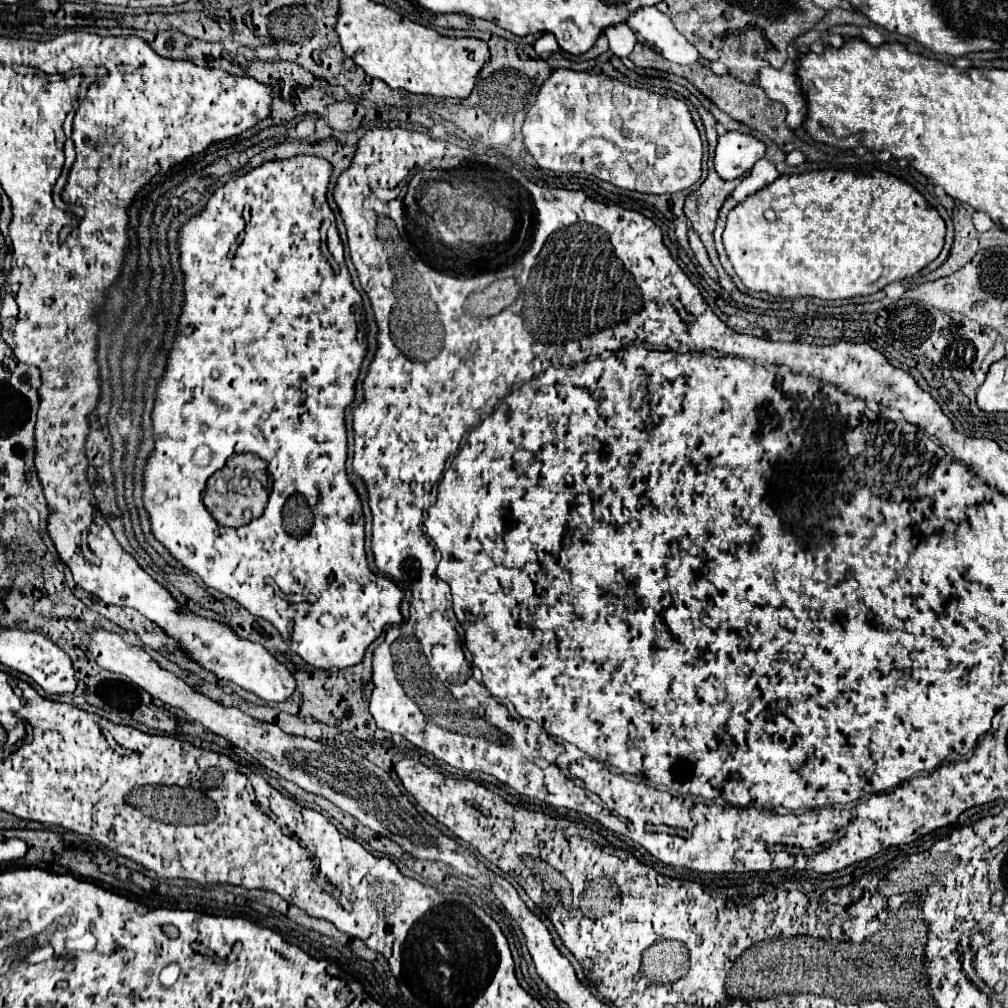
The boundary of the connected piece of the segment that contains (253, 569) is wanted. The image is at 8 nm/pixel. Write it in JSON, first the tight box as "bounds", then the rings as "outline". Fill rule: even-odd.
{"bounds":[143,154,405,670],"outline":[[[301,154],[301,156],[293,156],[293,158],[283,158],[283,160],[267,160],[261,166],[253,168],[251,172],[247,172],[243,176],[235,176],[225,186],[217,188],[211,194],[207,206],[181,226],[179,236],[177,236],[177,248],[179,248],[179,266],[181,266],[181,272],[183,272],[183,300],[185,302],[183,302],[181,316],[179,316],[179,332],[177,332],[179,336],[173,340],[173,348],[167,356],[167,368],[161,374],[161,378],[157,380],[155,402],[153,402],[153,412],[151,412],[155,448],[153,448],[153,452],[149,454],[149,458],[143,466],[143,506],[149,514],[153,536],[187,570],[199,574],[209,588],[215,588],[215,590],[223,592],[225,596],[229,596],[231,600],[239,602],[253,616],[269,620],[279,630],[281,638],[287,640],[289,648],[295,654],[299,654],[307,664],[311,664],[313,668],[319,668],[319,670],[349,668],[349,666],[359,664],[365,656],[367,646],[385,630],[385,626],[391,626],[391,624],[403,620],[401,602],[403,602],[403,596],[405,596],[403,590],[391,578],[379,576],[369,568],[367,554],[365,554],[363,508],[361,508],[361,500],[359,500],[353,484],[349,482],[347,470],[345,470],[345,460],[347,460],[345,408],[355,400],[355,382],[359,378],[359,370],[361,370],[363,358],[367,354],[367,340],[363,340],[363,342],[357,340],[357,322],[355,322],[355,308],[353,306],[355,306],[355,302],[361,302],[361,296],[351,284],[351,276],[349,276],[349,270],[347,270],[345,264],[344,247],[338,233],[335,216],[329,204],[327,204],[329,176],[331,176],[331,164],[325,158]],[[245,206],[251,208],[249,224],[245,224],[245,220],[243,220],[243,208]],[[326,218],[330,218],[333,222],[327,233],[327,245],[331,255],[335,258],[335,262],[337,262],[337,266],[339,266],[339,274],[333,272],[331,264],[327,262],[327,258],[319,250],[319,226]],[[241,232],[245,236],[243,236],[235,256],[229,260],[227,252]],[[237,452],[251,452],[251,454],[261,456],[267,462],[269,472],[273,474],[273,492],[269,496],[265,512],[259,518],[251,520],[247,526],[221,528],[203,504],[203,490],[205,490],[207,478],[213,476],[217,470],[221,470],[229,456],[237,454]],[[295,492],[305,496],[307,504],[311,506],[311,510],[315,514],[315,524],[313,524],[311,532],[301,536],[301,538],[293,538],[293,536],[285,534],[283,516],[281,516],[281,508],[283,508],[285,500]],[[289,594],[305,594],[305,596],[313,594],[313,596],[317,596],[317,600],[291,602],[287,598]]]}

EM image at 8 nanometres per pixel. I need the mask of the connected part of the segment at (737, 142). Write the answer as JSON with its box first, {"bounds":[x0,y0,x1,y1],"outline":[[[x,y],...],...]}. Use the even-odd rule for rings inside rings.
{"bounds":[715,132,765,180],"outline":[[[725,132],[719,136],[715,152],[715,170],[723,180],[735,180],[747,174],[753,164],[765,156],[765,144],[751,134]]]}

